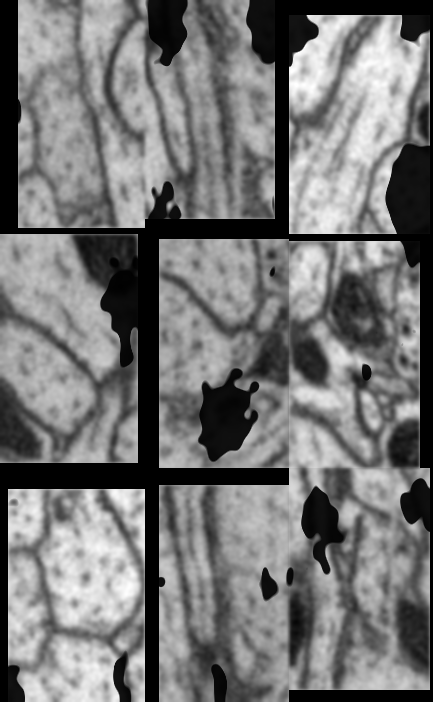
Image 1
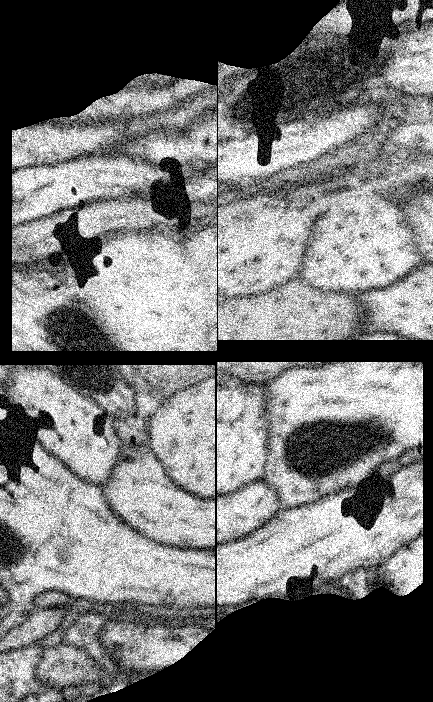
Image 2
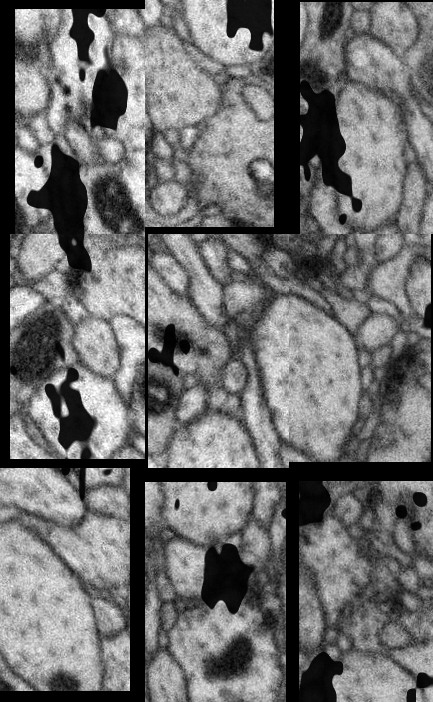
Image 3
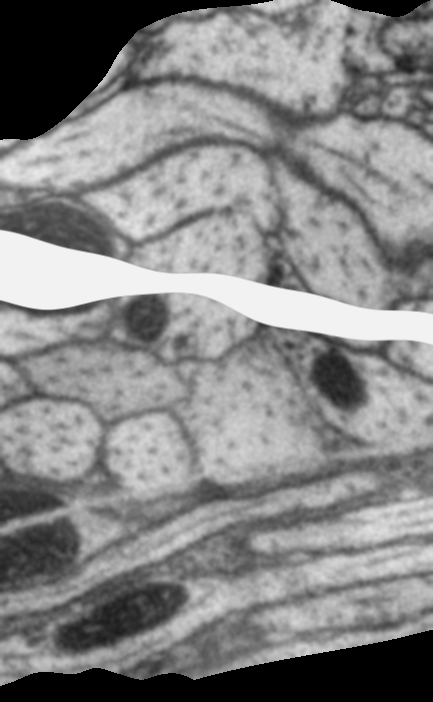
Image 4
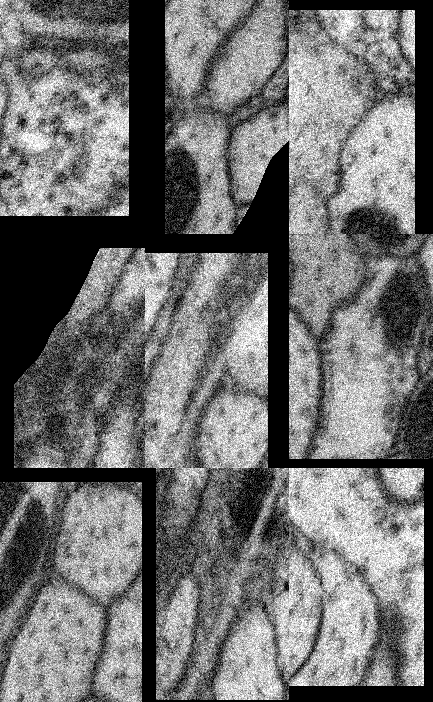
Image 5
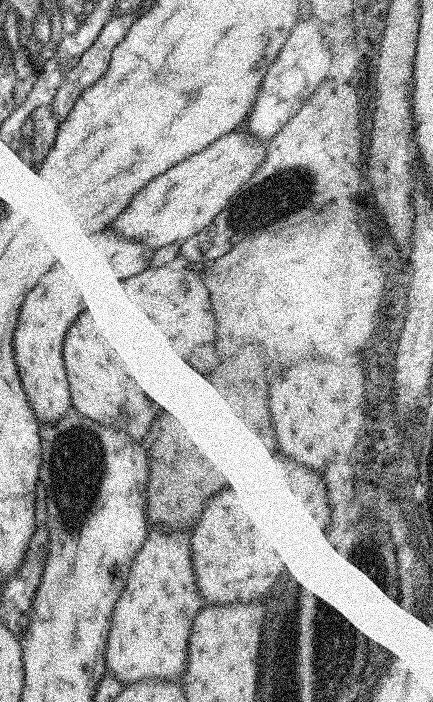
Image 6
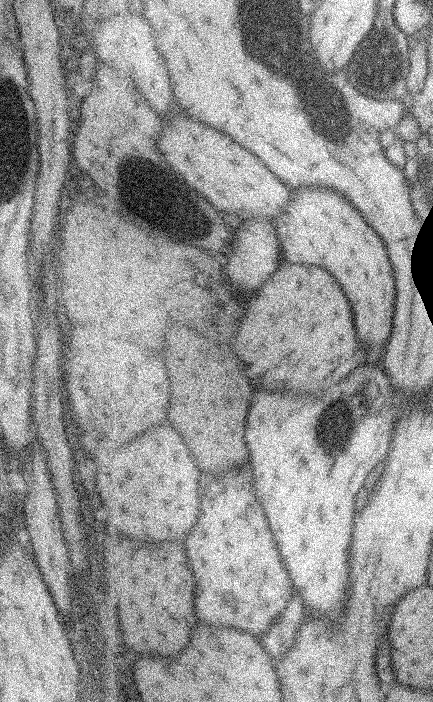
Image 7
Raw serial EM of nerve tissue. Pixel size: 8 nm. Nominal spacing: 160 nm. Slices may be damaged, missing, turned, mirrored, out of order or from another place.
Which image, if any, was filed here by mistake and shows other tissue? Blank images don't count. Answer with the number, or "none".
3

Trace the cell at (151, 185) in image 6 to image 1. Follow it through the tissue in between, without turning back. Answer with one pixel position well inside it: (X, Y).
(49, 382)

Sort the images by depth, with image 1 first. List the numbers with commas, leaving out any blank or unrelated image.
1, 7, 2, 6, 4, 5

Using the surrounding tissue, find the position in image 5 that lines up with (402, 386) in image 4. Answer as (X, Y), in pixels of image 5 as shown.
(264, 646)

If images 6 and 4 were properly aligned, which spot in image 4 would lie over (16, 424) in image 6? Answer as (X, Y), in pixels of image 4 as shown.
(110, 172)

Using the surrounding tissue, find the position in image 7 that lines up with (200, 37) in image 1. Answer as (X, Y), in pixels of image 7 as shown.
(79, 518)

